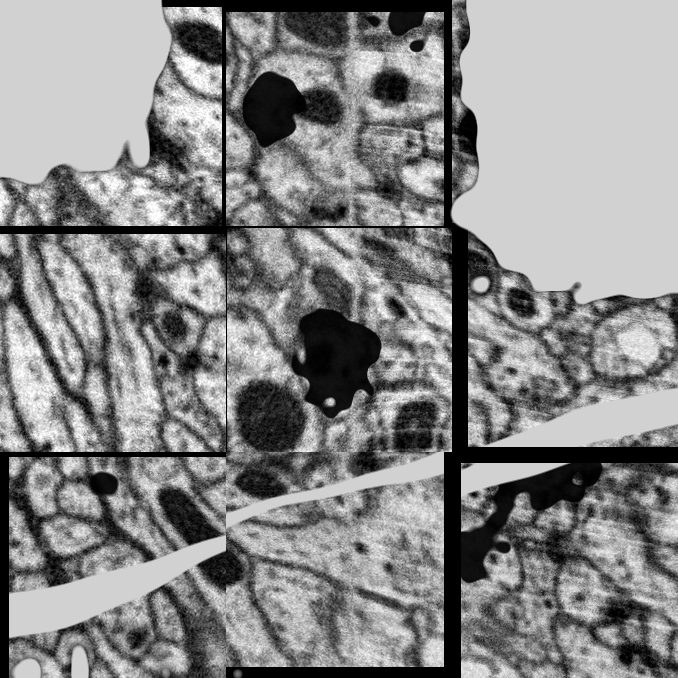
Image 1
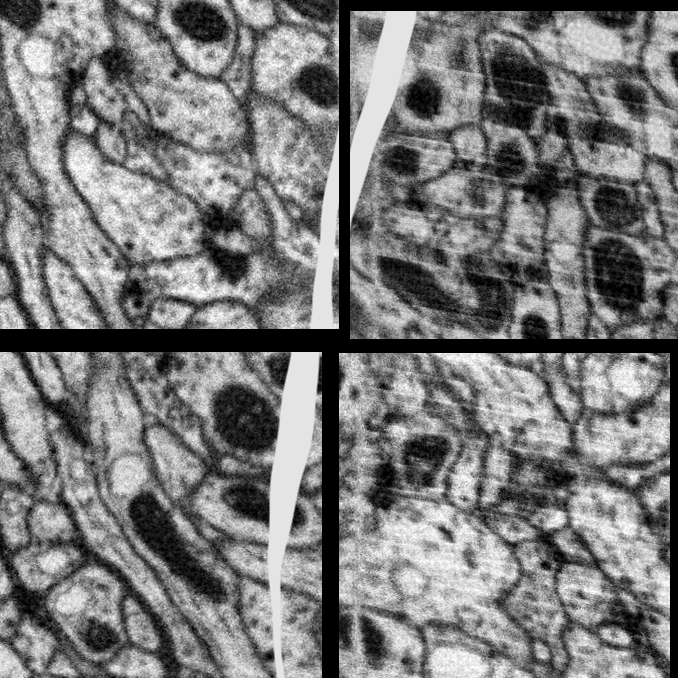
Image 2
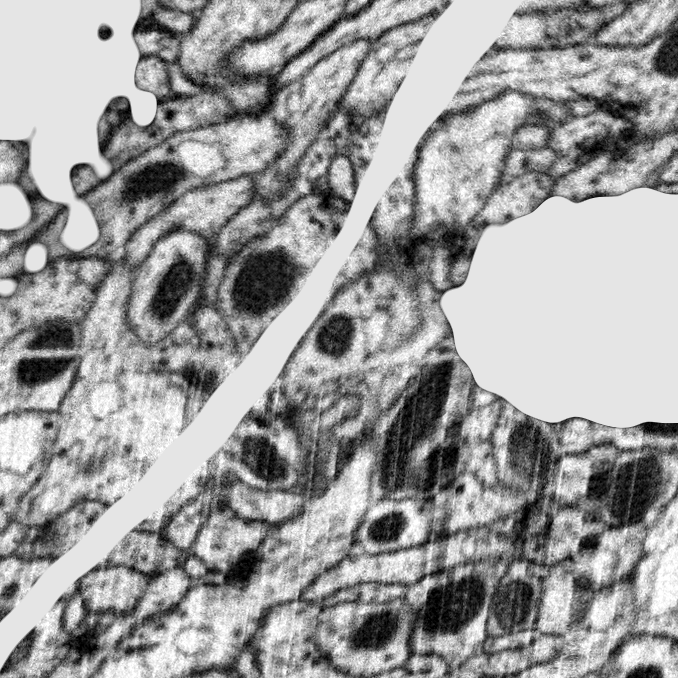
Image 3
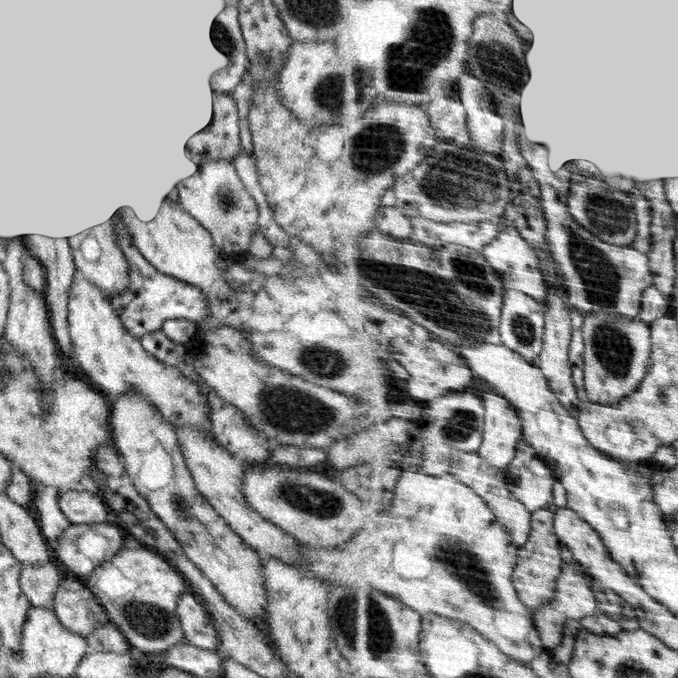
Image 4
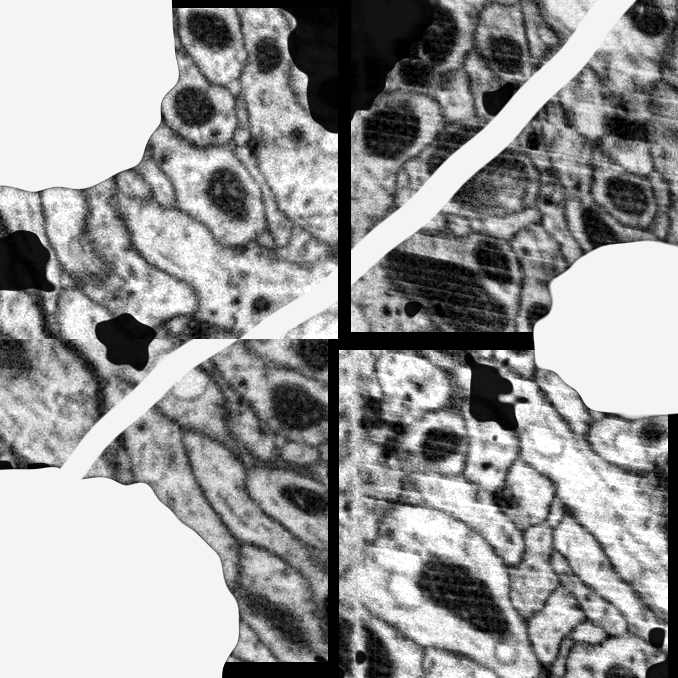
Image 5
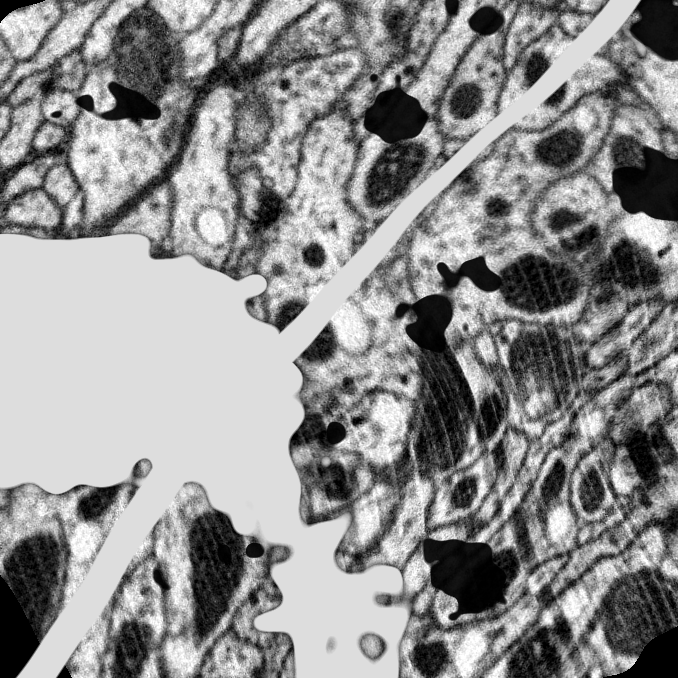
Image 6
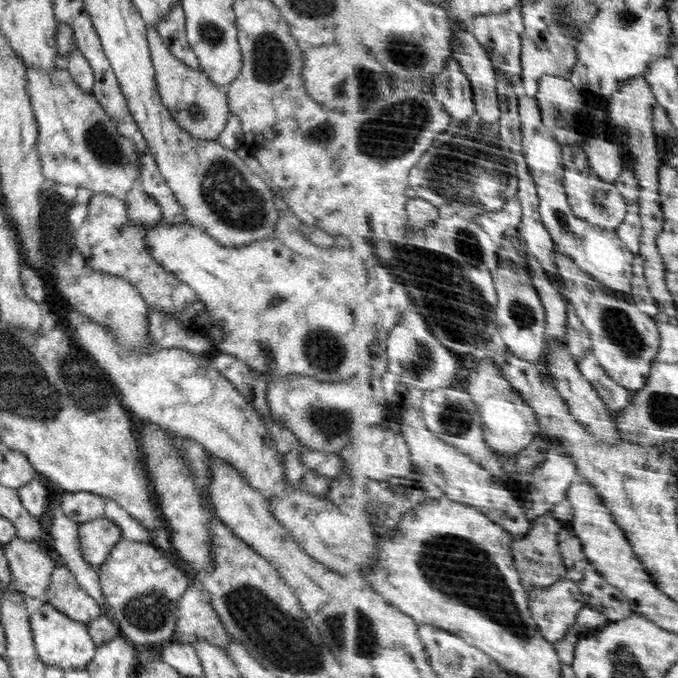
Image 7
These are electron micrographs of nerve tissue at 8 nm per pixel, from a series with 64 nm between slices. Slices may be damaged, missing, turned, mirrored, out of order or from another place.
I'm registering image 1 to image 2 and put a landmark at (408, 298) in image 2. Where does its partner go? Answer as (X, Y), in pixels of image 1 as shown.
(386, 274)

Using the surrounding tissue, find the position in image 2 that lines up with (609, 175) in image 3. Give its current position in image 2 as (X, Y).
(153, 77)

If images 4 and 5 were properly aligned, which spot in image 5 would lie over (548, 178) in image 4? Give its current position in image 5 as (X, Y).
(568, 166)

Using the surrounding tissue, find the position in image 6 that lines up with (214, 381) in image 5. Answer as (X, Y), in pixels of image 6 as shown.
(226, 247)

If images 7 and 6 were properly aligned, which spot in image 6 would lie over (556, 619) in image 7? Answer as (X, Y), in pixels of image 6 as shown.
(225, 665)

